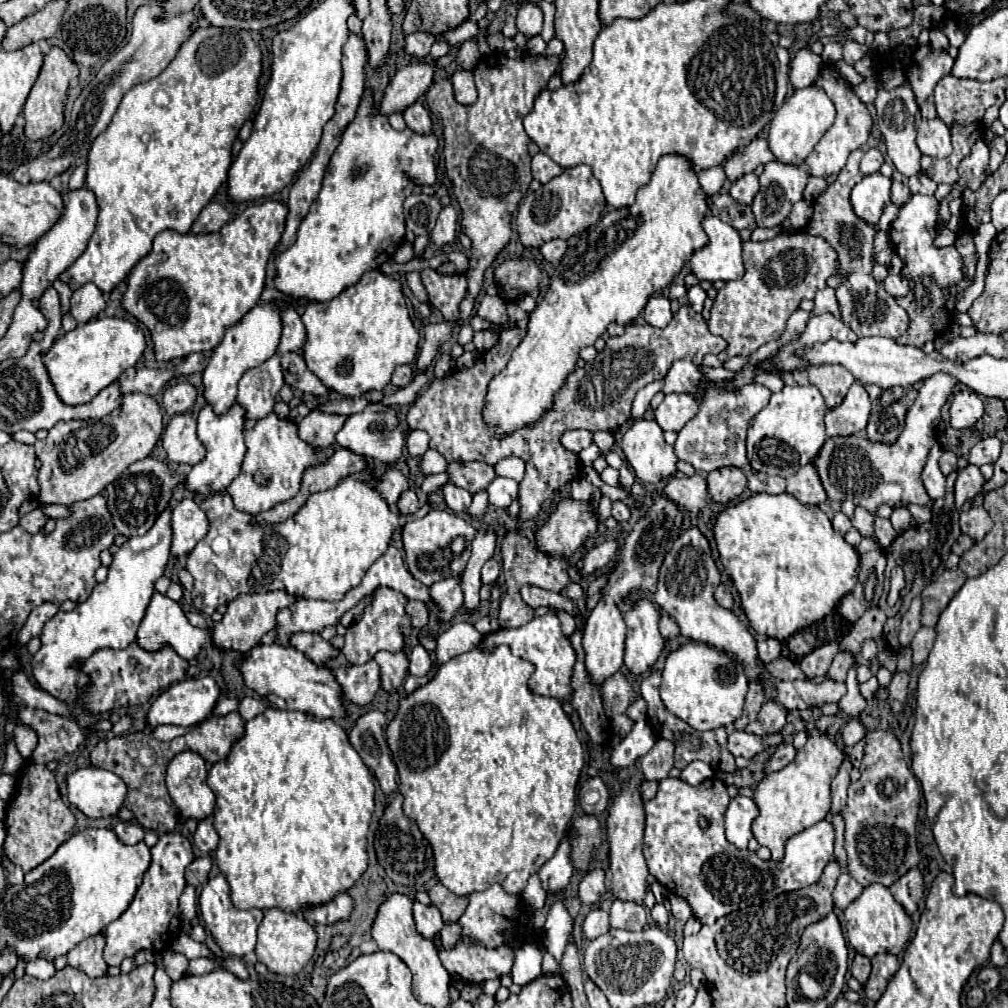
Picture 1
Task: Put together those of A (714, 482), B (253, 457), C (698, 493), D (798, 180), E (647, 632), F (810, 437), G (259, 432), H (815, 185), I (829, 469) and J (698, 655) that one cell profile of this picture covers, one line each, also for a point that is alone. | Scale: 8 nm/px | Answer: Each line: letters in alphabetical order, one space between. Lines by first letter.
A
B G
C
D
E
F
H
I
J

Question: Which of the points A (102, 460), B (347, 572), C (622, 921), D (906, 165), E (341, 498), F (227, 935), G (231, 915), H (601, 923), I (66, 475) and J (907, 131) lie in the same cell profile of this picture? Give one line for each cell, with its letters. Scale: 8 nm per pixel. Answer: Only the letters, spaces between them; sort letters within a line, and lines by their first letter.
A I
B E
C
D J
F G
H

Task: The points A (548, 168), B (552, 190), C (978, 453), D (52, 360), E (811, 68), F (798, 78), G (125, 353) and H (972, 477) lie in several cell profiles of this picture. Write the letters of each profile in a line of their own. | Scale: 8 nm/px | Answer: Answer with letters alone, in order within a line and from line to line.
A
B
C
D G
E F
H

